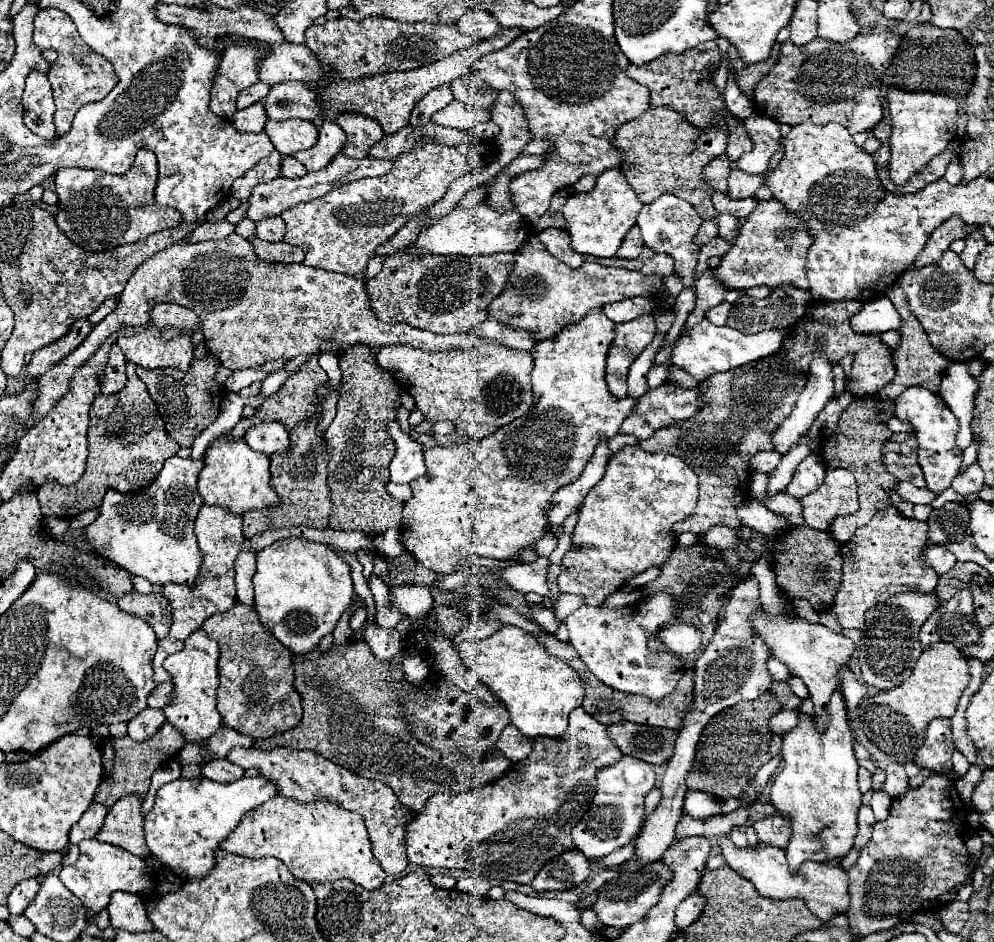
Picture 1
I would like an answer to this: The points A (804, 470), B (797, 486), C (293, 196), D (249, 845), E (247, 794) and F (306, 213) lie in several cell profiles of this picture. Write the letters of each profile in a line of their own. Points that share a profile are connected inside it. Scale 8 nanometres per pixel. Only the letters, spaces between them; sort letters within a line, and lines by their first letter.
A B
C
D
E
F

